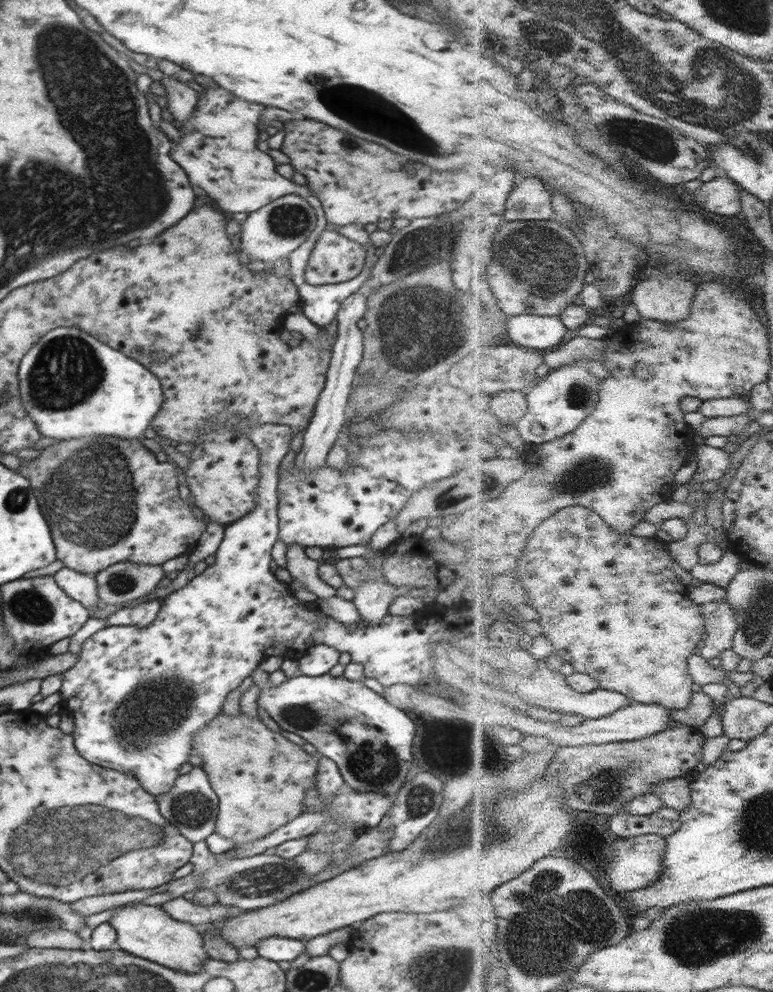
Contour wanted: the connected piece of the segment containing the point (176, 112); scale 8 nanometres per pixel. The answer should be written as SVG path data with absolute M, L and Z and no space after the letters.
M164 75L159 82L166 88L168 99L166 110L177 121L186 122L196 110L200 94L188 87L186 82L177 81L171 76Z

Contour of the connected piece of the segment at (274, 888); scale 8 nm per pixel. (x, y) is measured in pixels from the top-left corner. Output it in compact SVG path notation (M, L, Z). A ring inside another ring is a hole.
M200 841L193 844L193 854L189 862L194 865L192 873L201 876L199 889L212 889L218 895L218 903L235 906L244 911L272 906L289 894L302 892L315 885L313 875L306 874L294 859L282 859L271 852L216 861L205 842Z

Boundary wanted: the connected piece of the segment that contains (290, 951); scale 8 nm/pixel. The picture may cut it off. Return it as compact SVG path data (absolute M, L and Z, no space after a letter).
M271 936L256 945L260 957L287 966L305 950L301 940L292 937Z

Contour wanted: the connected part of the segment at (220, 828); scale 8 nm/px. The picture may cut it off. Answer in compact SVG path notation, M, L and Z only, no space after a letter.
M241 711L236 716L227 716L223 712L216 716L208 726L194 734L192 750L202 757L202 771L208 776L211 788L219 798L215 833L228 838L232 846L254 843L288 824L305 810L306 790L317 784L319 756L307 754L302 746L266 728L259 718L246 716Z

